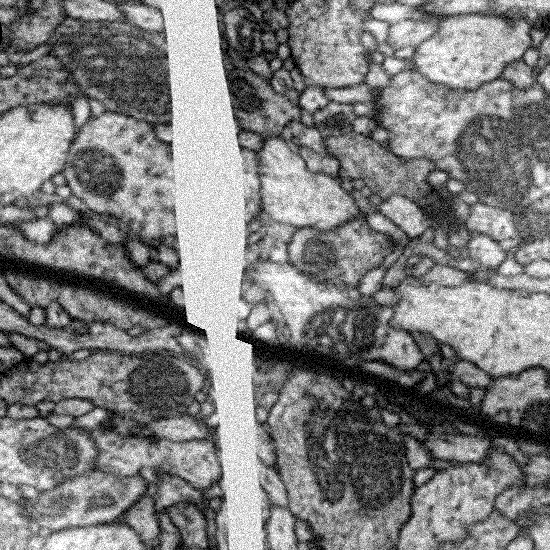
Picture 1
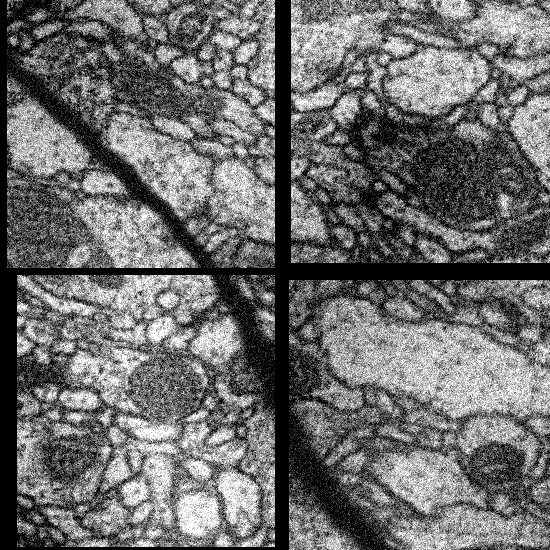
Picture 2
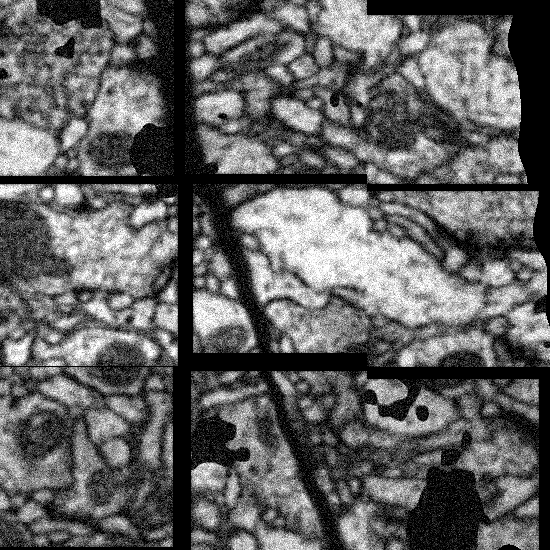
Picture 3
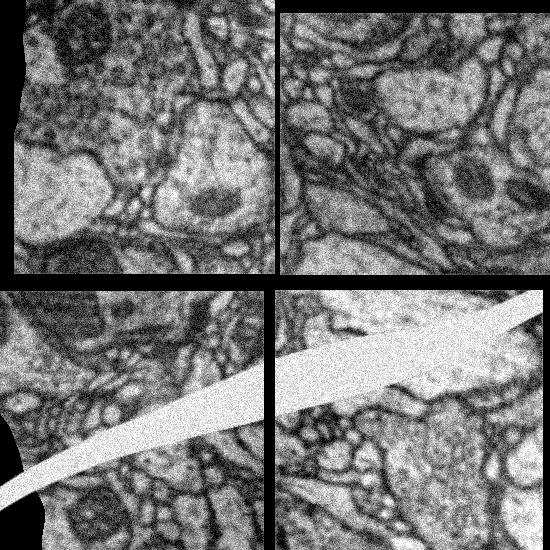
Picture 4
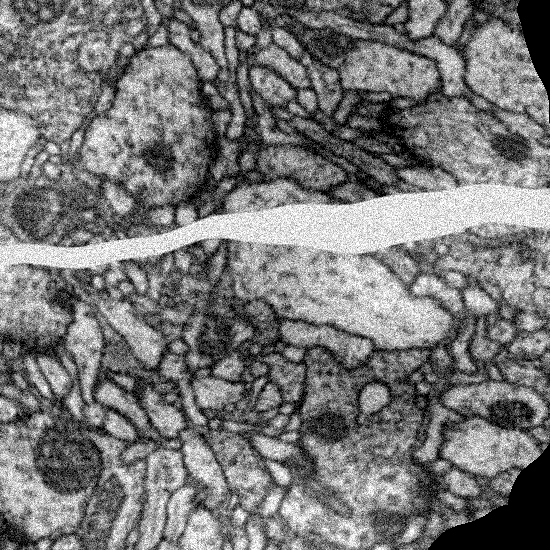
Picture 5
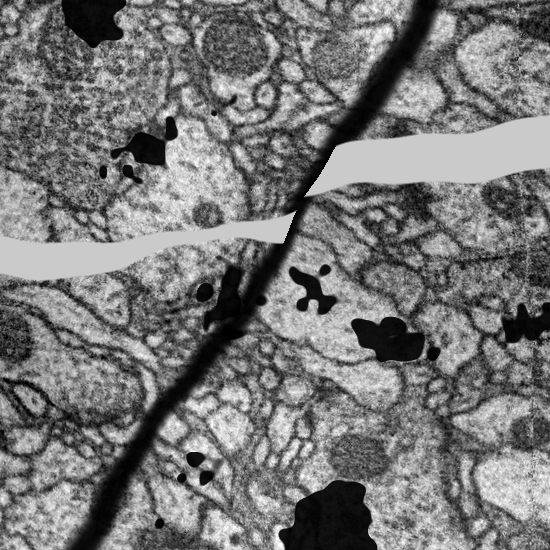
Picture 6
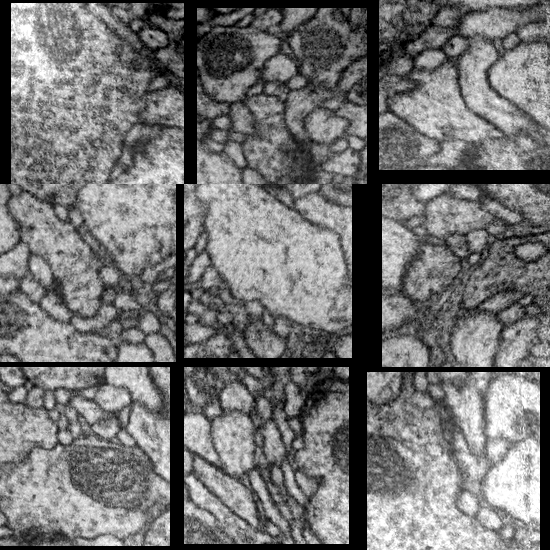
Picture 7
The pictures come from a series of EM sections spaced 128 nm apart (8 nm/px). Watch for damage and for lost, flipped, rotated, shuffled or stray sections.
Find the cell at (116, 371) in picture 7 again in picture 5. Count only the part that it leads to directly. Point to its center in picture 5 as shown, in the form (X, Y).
(167, 418)

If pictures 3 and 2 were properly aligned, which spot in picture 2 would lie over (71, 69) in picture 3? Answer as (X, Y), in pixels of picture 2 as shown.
(94, 108)

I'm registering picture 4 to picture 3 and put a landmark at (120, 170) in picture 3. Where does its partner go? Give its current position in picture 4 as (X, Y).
(196, 216)

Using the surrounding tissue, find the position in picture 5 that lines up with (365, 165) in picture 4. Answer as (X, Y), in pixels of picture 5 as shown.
(308, 115)

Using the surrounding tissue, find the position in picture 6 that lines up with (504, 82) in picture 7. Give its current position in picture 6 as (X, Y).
(470, 68)

